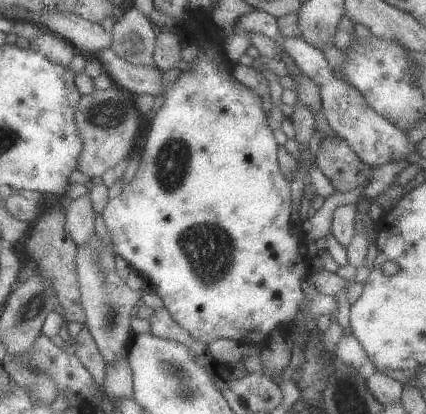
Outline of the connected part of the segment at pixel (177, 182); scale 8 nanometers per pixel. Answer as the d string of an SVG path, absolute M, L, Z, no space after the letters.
M193 40L197 46L197 57L188 70L181 71L180 76L168 86L164 92L164 103L154 113L150 122L144 150L138 170L134 178L123 186L118 197L109 199L104 211L101 212L116 256L121 256L129 266L134 266L138 274L150 284L156 294L162 298L164 307L181 329L200 342L210 345L219 339L230 339L236 342L246 340L254 328L262 328L264 334L284 328L284 322L296 316L298 307L304 296L301 282L306 275L312 273L308 258L302 247L302 236L290 229L291 190L288 180L284 178L278 163L278 144L274 132L268 125L262 99L254 89L239 83L228 74L217 60L213 60L205 51L205 40Z

